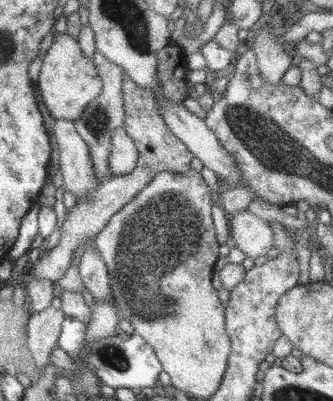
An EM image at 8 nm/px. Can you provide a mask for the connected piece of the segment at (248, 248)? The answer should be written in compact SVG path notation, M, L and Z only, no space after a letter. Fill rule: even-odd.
M247 209L228 215L230 235L235 246L250 259L265 256L274 246L270 223L258 218Z

